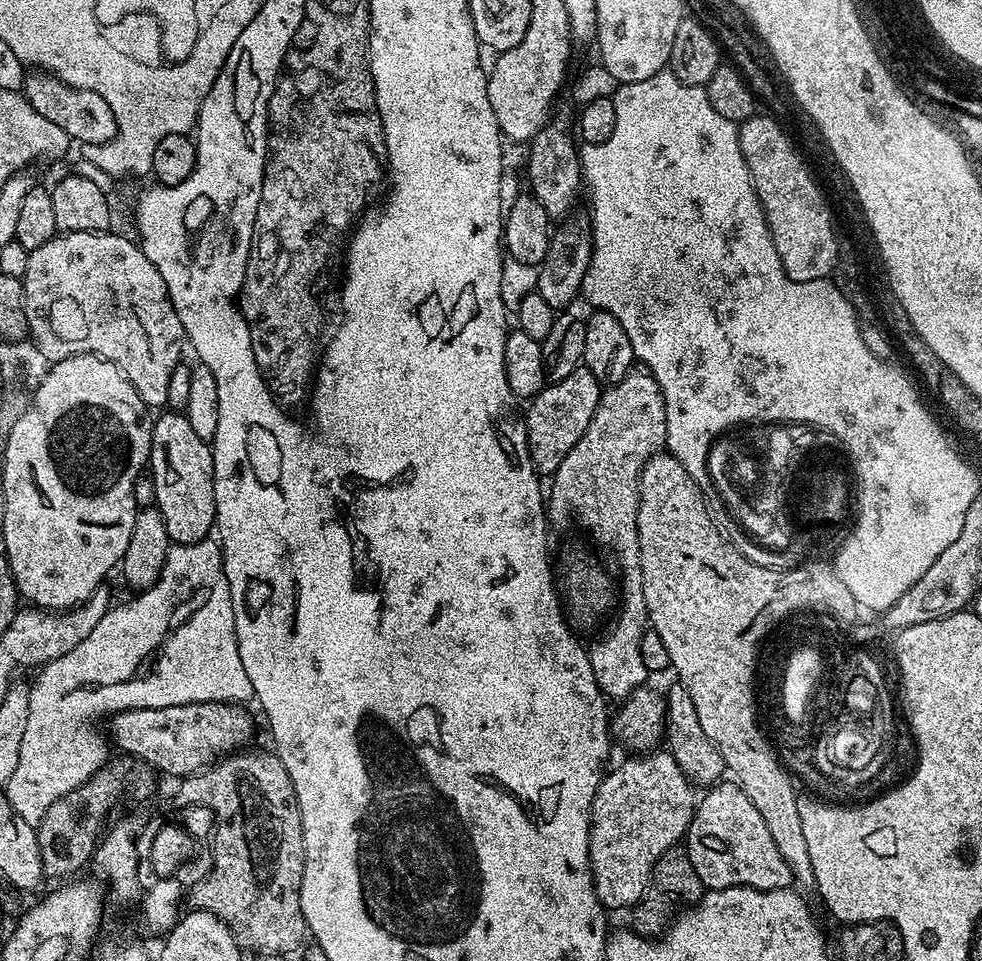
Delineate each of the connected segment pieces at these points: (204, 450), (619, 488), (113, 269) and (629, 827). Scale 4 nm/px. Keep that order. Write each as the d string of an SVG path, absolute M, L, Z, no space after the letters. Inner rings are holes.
M176 410L160 415L155 417L152 425L150 475L156 495L154 507L162 514L162 522L166 522L172 544L193 544L209 539L216 522L211 443L194 434L194 426L190 426L187 415Z
M629 371L622 382L609 384L601 391L598 410L594 410L586 434L578 438L578 446L566 454L562 466L558 466L551 477L550 504L640 504L640 475L644 463L665 447L668 435L664 394L651 372L636 371Z
M112 230L107 232L60 232L54 238L50 238L50 242L46 242L43 246L38 246L28 253L28 265L23 279L26 314L28 315L28 336L36 343L33 344L35 351L41 352L49 362L65 360L71 356L81 356L87 352L91 356L100 356L103 360L114 362L126 374L126 378L134 386L134 390L138 390L142 402L146 402L149 409L160 410L168 403L170 378L176 367L182 362L180 351L186 348L184 327L174 310L170 294L166 290L166 282L162 282L162 274L158 274L154 262L150 262L150 258L146 258L146 254L140 249L140 245L135 239L127 240L126 237L115 236L114 233L115 231Z
M653 750L624 760L601 780L592 803L592 825L588 835L588 861L592 867L592 881L596 897L605 909L631 909L649 891L652 867L662 858L667 848L677 847L685 839L692 815L696 813L697 793L672 757L671 751Z

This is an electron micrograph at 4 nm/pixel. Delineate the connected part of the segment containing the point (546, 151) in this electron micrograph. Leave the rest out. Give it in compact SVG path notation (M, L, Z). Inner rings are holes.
M553 115L543 130L530 142L532 153L528 156L528 176L532 179L531 195L546 210L553 221L563 221L572 203L576 200L579 188L582 188L582 169L578 144L572 141L572 124L564 116Z

